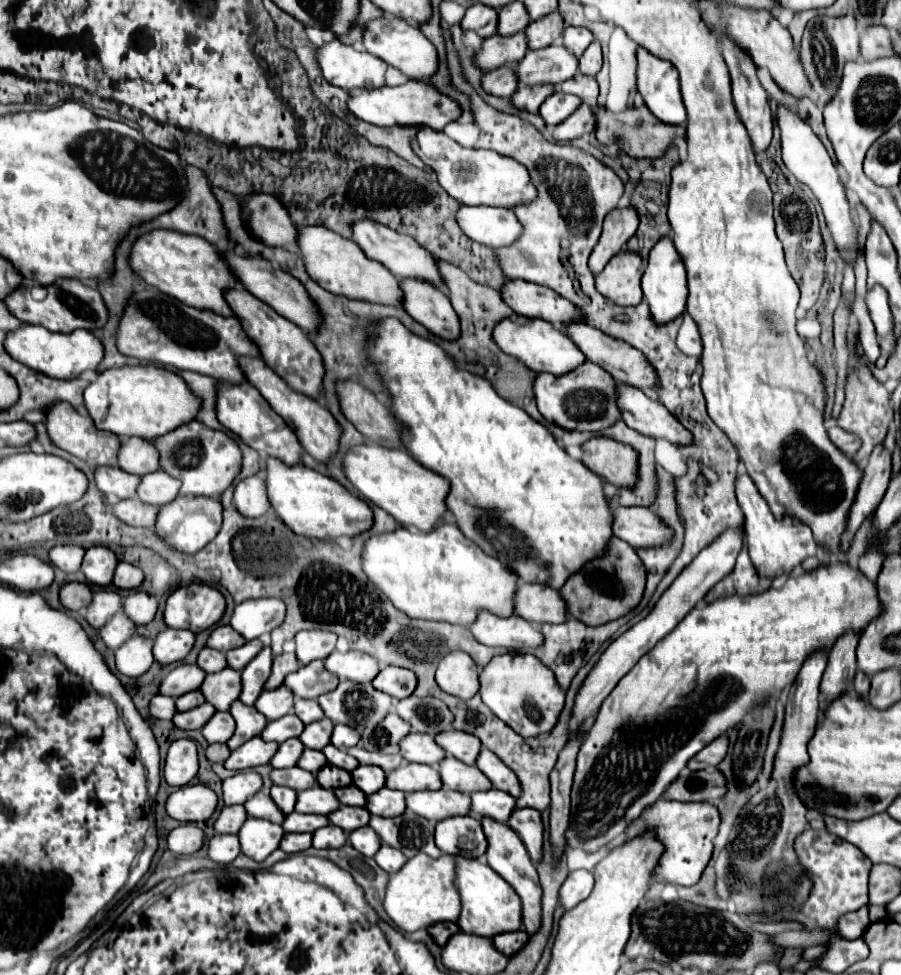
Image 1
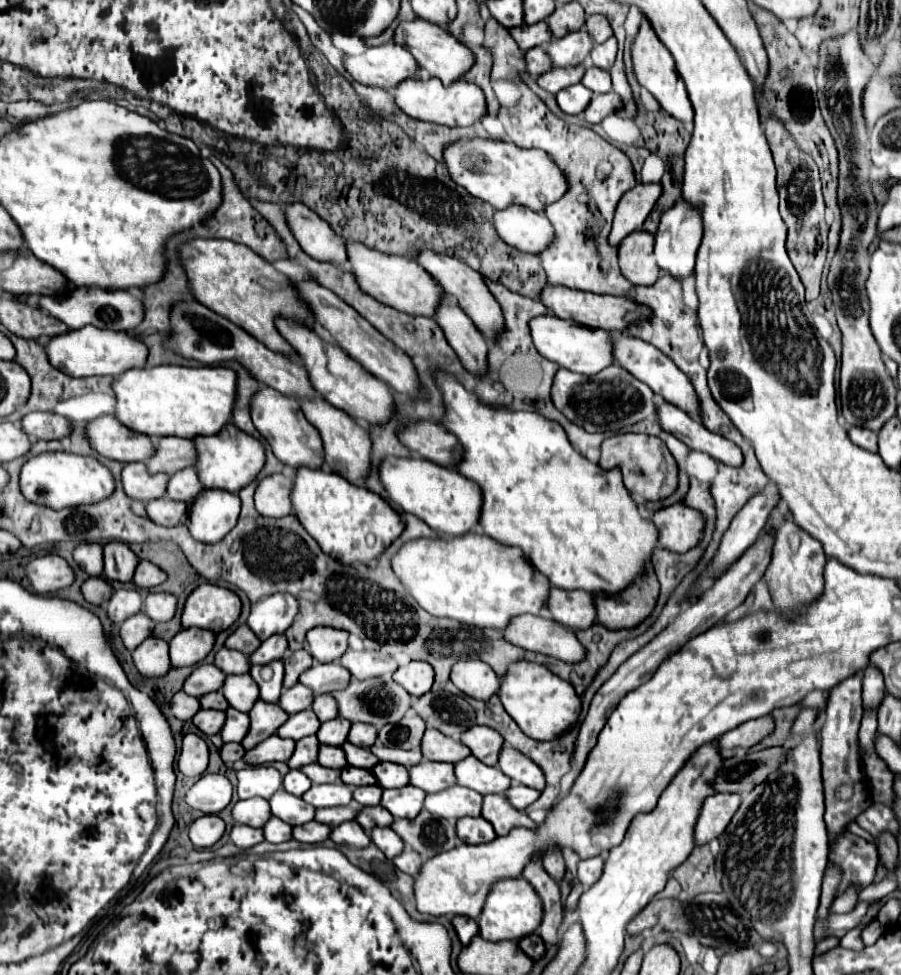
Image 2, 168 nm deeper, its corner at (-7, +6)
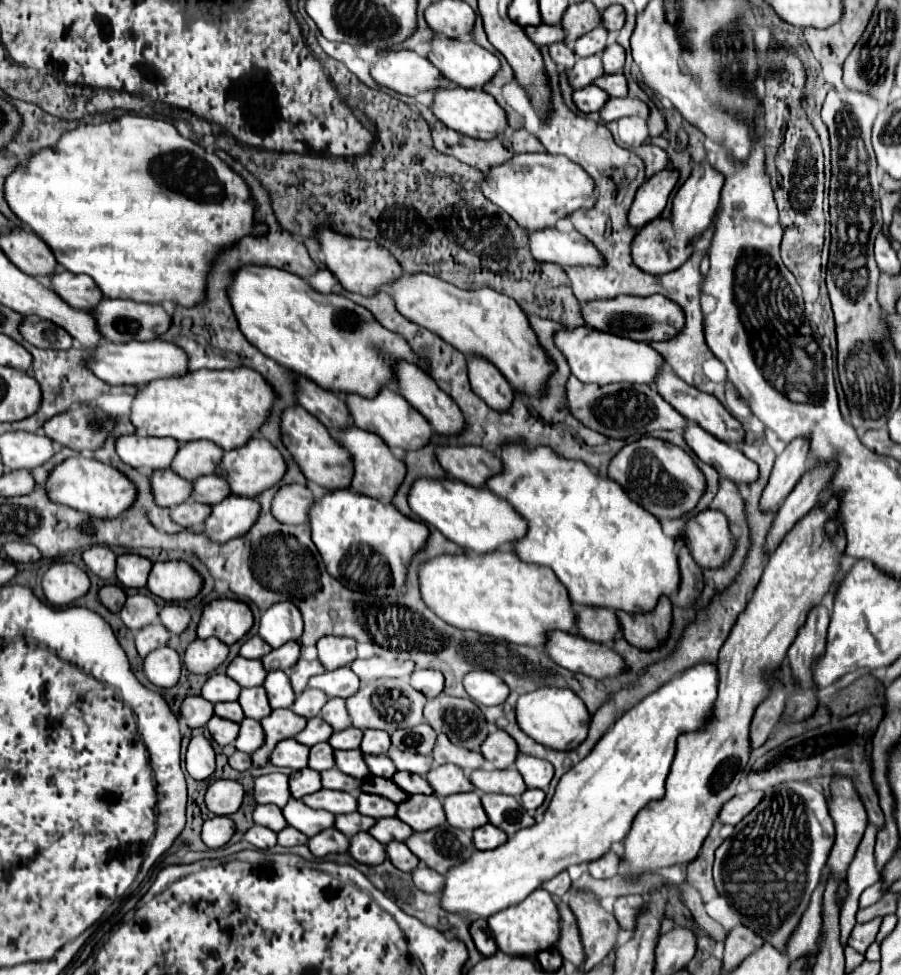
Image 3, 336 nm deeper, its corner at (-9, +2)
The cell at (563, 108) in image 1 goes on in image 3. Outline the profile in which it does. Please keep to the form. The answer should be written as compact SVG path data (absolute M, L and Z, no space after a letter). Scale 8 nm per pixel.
M589 84L581 90L575 90L573 100L581 112L589 114L589 112L599 112L605 106L605 102L609 100L609 94L605 90L601 90L599 86Z

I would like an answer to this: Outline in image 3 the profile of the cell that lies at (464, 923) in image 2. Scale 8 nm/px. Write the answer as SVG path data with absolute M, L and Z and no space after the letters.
M477 918L477 920L471 924L471 936L473 936L473 942L475 942L477 950L479 950L483 956L491 956L491 954L497 952L497 942L493 942L493 934L489 934L487 920Z

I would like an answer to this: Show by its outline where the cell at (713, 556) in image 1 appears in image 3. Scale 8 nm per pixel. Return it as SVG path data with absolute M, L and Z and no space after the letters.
M795 438L785 446L785 450L777 456L767 488L761 496L763 510L777 510L799 478L807 472L809 458L809 442L805 438Z

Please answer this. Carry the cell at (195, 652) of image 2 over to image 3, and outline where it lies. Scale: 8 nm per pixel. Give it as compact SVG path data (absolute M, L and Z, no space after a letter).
M197 638L187 648L183 662L185 662L187 670L193 674L211 674L227 660L227 656L229 656L229 648L221 640L217 640L217 638L199 640Z

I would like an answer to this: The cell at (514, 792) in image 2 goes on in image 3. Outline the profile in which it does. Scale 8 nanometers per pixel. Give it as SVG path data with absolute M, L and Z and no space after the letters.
M529 788L519 800L521 800L521 804L523 804L525 810L533 812L533 810L537 810L537 808L543 804L543 800L545 800L545 792L543 792L543 790L531 790L531 788Z

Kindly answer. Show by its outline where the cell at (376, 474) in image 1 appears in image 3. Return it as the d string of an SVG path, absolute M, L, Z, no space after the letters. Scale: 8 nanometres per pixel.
M419 478L409 494L411 510L427 524L433 524L449 540L475 554L489 554L503 546L513 546L527 534L527 522L513 508L487 488L473 488L459 480Z

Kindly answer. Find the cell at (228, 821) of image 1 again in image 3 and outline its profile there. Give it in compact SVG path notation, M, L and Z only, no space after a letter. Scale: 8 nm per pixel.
M273 804L257 806L253 812L253 818L255 818L255 824L261 824L273 832L281 832L287 826L285 816L281 814L281 808L277 808Z

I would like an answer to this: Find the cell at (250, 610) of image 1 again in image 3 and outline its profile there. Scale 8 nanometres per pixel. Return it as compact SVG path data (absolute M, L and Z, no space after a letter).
M277 602L263 612L259 624L259 636L271 646L279 648L289 640L299 642L303 634L301 612L293 602Z

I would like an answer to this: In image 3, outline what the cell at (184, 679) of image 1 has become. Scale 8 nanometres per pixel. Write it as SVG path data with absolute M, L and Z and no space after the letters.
M213 674L205 682L201 696L205 700L217 704L217 702L233 702L233 700L237 700L237 694L241 694L241 686L237 686L237 682L233 682L225 674Z

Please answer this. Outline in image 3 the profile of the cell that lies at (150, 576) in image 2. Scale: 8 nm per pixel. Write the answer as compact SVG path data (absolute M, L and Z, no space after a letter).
M159 562L149 574L147 588L167 602L181 602L201 592L203 578L187 562Z

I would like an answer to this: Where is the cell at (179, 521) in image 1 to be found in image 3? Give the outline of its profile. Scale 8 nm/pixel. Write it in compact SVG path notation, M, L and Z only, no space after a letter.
M233 494L213 506L213 512L205 522L205 530L215 542L229 542L239 538L251 530L253 522L257 522L259 508L261 506L257 506L255 498Z

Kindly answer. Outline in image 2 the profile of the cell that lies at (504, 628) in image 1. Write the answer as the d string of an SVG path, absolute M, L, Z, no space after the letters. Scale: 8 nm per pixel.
M515 616L503 630L503 636L507 638L507 642L523 650L547 654L571 664L583 660L585 656L585 650L575 638L573 630L569 630L567 626L559 626L559 622L543 616Z

